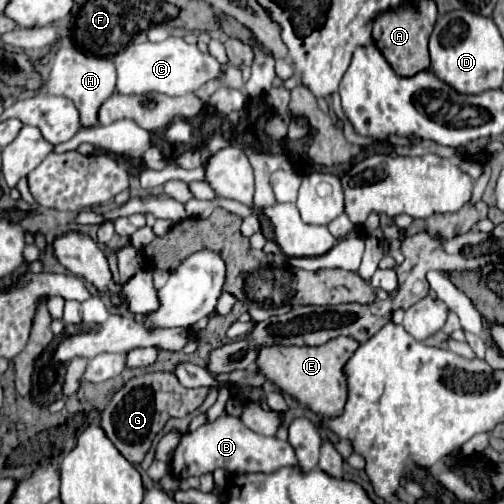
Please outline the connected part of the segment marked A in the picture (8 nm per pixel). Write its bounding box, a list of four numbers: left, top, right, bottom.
[371,6,435,76]

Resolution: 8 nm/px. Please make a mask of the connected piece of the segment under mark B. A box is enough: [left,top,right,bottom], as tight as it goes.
[171,414,297,480]

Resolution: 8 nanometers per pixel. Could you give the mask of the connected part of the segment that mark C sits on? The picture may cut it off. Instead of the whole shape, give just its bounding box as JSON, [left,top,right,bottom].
[115,36,221,96]

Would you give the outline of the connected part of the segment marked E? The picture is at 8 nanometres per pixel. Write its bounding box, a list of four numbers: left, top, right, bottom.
[257,336,357,416]

